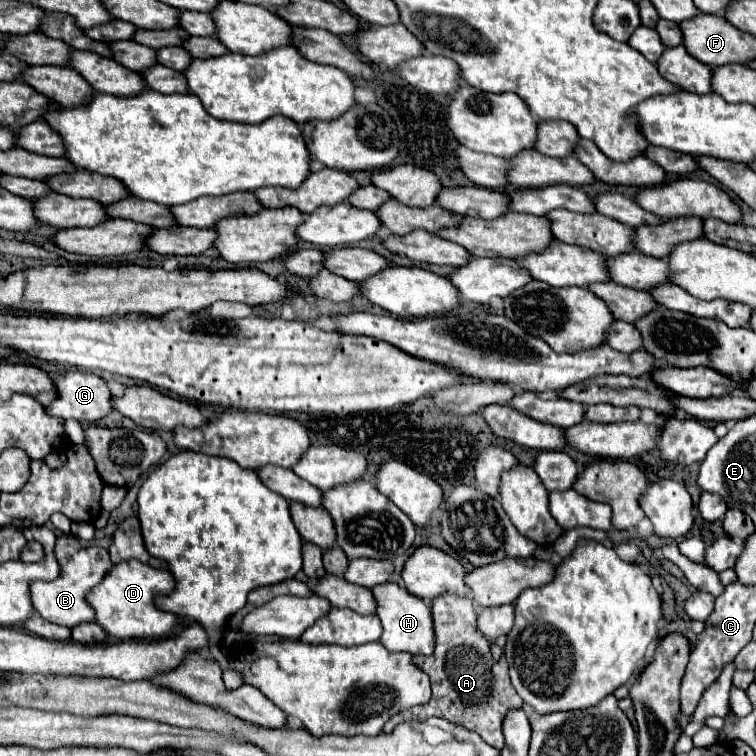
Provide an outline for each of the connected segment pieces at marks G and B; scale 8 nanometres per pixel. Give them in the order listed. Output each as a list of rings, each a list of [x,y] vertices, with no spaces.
[[[65,372],[55,378],[55,386],[59,390],[59,400],[47,406],[51,416],[63,420],[75,418],[79,422],[97,422],[115,410],[107,382],[91,372]]]
[[[59,536],[55,542],[55,558],[61,566],[61,574],[53,582],[33,582],[31,600],[35,604],[35,612],[55,624],[75,628],[83,622],[95,622],[95,610],[91,610],[87,602],[87,592],[97,586],[113,568],[113,562],[105,548],[89,546],[81,548],[75,536]]]

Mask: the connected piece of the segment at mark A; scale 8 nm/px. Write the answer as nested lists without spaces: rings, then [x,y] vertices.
[[[443,594],[433,600],[433,626],[437,638],[435,652],[425,658],[415,656],[415,664],[431,678],[433,696],[427,706],[415,706],[393,716],[385,724],[385,732],[391,732],[399,722],[405,720],[427,720],[431,716],[439,716],[477,732],[493,748],[503,748],[503,718],[507,716],[507,710],[523,708],[523,700],[511,686],[505,656],[501,654],[501,658],[495,662],[487,646],[487,638],[479,634],[475,622],[477,610],[473,608],[473,602],[469,598]]]

